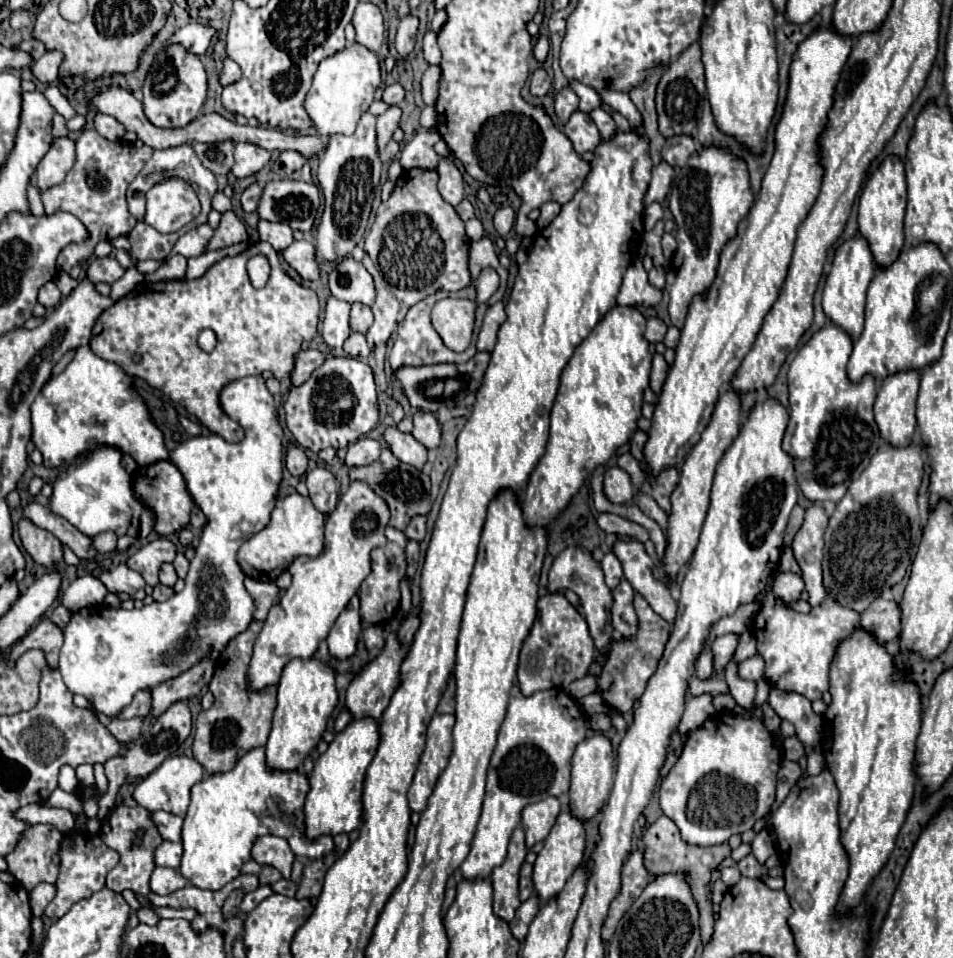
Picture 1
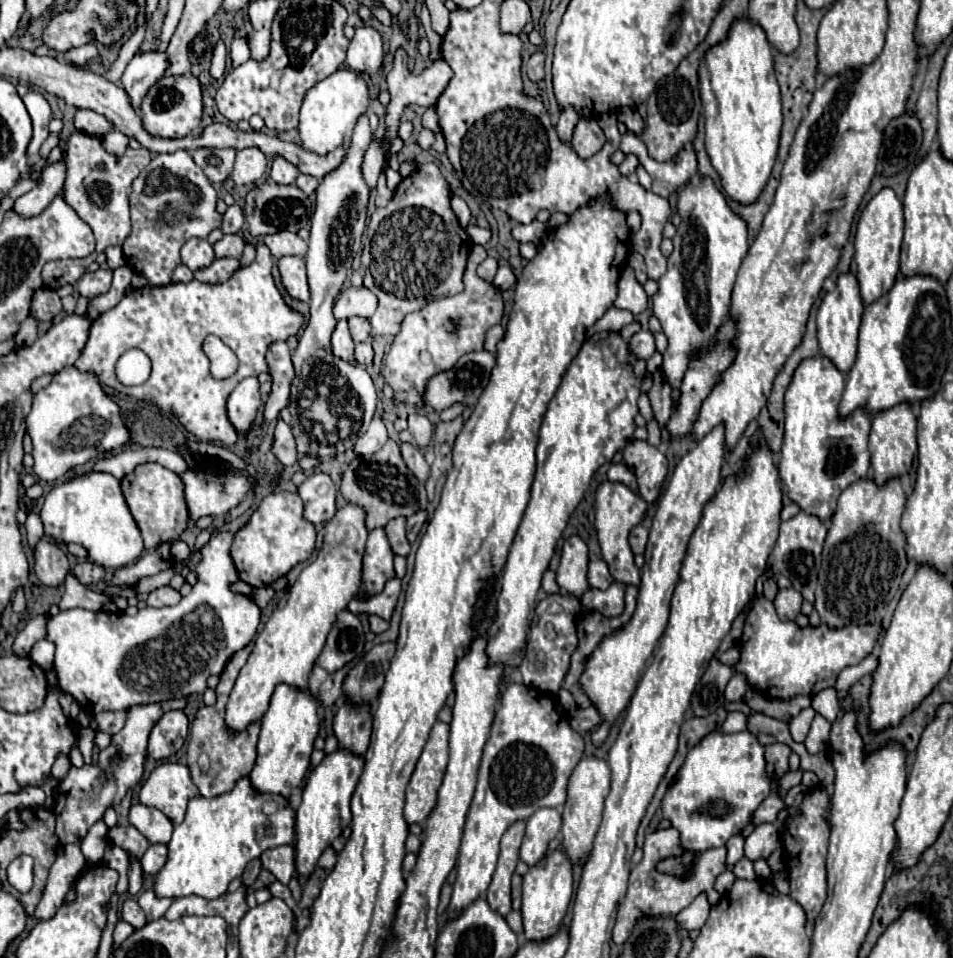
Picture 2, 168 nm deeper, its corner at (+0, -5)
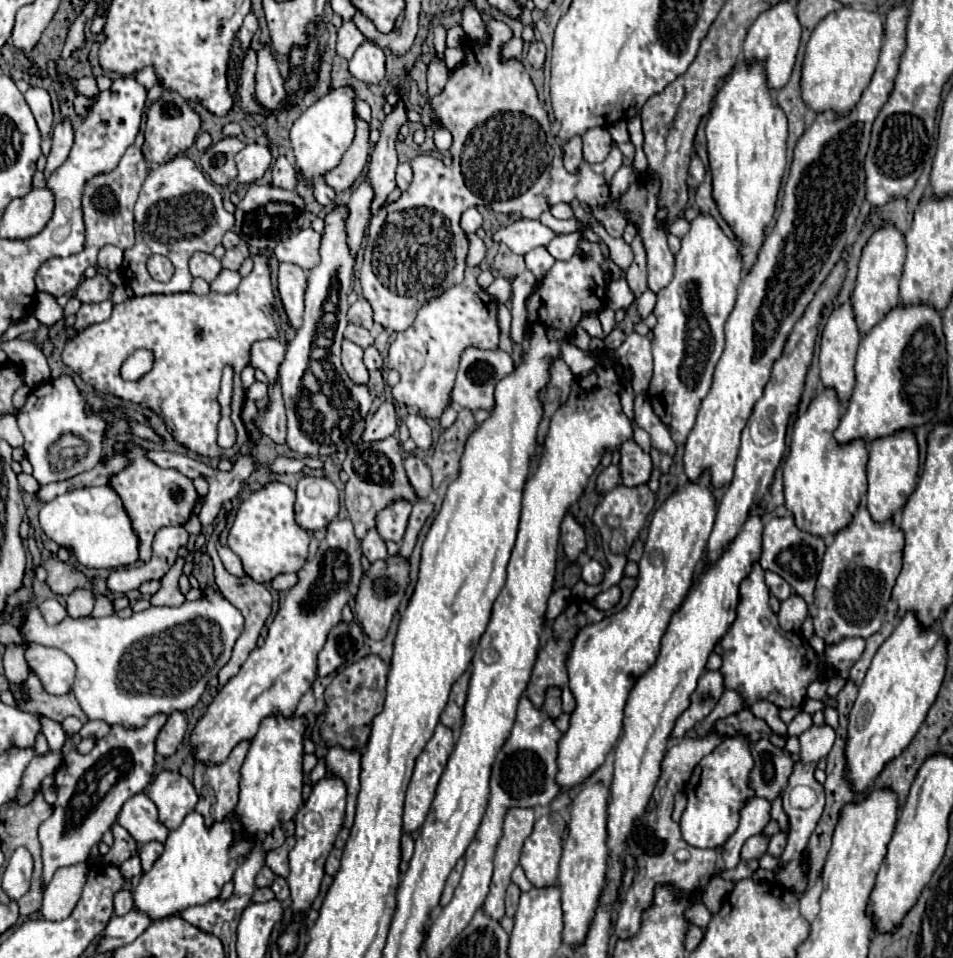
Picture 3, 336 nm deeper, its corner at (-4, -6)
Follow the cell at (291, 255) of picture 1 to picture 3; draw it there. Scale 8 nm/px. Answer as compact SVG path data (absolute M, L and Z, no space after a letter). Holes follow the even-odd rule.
M279 264L279 278L277 278L279 296L283 308L287 312L291 328L299 328L303 322L303 294L307 288L305 270L297 268L295 264Z

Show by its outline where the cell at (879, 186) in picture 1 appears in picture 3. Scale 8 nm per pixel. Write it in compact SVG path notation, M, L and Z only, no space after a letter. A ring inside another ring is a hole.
M895 226L881 228L869 238L867 246L863 248L857 286L851 296L855 322L861 334L869 332L869 328L881 322L889 310L899 306L899 278L903 274L903 262L905 262L905 236Z

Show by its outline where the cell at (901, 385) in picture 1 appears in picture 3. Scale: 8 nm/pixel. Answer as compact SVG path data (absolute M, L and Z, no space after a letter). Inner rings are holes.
M897 432L893 436L875 440L869 448L869 462L867 462L867 510L875 522L887 522L895 516L899 508L905 506L907 498L913 494L917 486L917 472L919 472L919 450L913 432Z

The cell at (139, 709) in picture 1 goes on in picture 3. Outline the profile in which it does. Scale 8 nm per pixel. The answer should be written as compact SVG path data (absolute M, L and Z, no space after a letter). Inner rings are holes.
M91 720L91 722L85 722L83 728L79 730L79 736L81 738L95 738L99 740L101 736L105 736L105 732L109 732L109 724L101 722L101 720Z

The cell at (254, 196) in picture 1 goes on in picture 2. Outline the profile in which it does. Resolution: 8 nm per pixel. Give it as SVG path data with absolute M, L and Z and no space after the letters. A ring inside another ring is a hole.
M239 203L231 205L223 217L223 233L239 233L239 229L243 227L245 223L245 213L243 213L243 207Z

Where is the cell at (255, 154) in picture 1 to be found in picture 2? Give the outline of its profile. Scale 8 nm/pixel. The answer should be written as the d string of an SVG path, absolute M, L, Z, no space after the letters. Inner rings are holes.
M251 147L251 149L241 149L237 151L237 159L235 159L235 169L231 173L231 179L237 185L249 185L257 179L261 179L261 175L267 169L267 157Z

